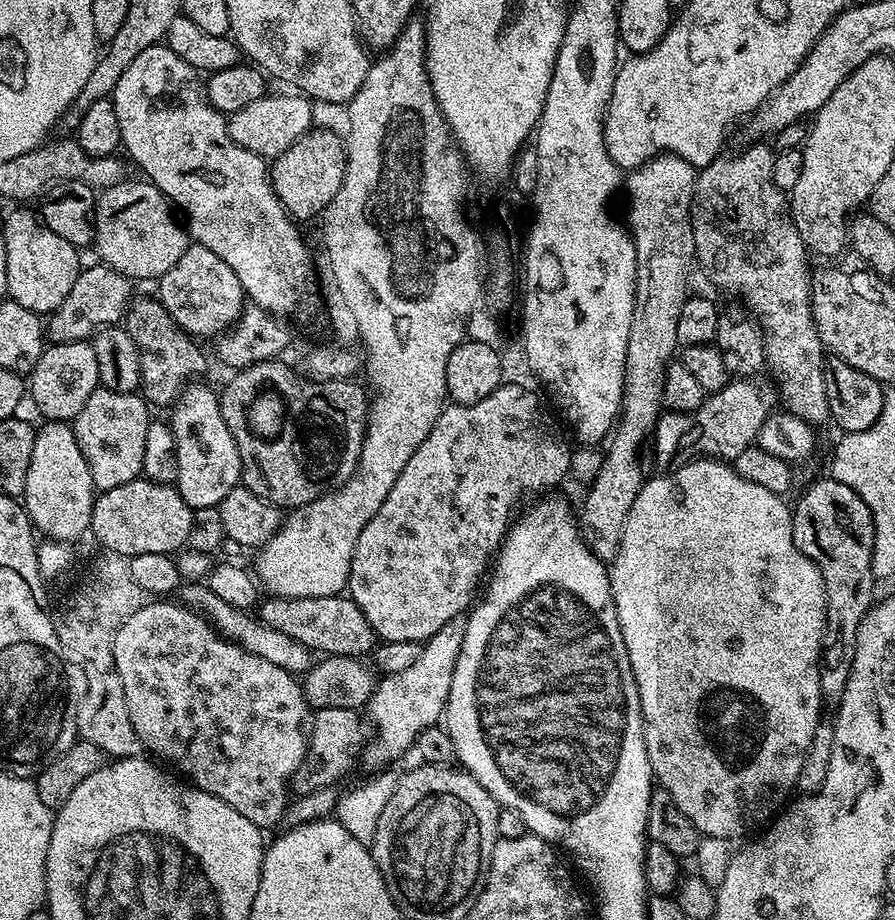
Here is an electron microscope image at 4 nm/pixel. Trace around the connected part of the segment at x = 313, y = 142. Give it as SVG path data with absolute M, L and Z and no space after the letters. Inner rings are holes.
M320 126L313 127L294 146L290 146L275 157L270 164L272 185L280 199L280 205L288 211L288 215L297 222L308 220L311 216L319 217L324 209L338 194L344 181L344 161L346 144L336 132L327 132Z

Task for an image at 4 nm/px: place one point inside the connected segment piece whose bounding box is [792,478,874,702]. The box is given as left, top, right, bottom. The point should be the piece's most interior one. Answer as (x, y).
(830, 525)

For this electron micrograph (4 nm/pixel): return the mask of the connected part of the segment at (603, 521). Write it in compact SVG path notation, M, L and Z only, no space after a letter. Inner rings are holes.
M661 154L652 160L647 160L640 167L631 169L626 176L626 188L628 184L628 220L626 219L626 227L634 242L634 258L636 259L636 305L634 306L634 314L632 315L632 325L630 326L630 338L626 346L626 370L624 371L624 397L620 403L620 415L618 423L615 425L614 431L611 433L610 439L607 441L606 447L603 449L604 461L602 462L602 470L598 470L598 478L594 478L594 482L587 489L588 497L584 500L580 512L578 508L578 527L580 536L584 540L585 546L603 562L611 562L615 560L620 543L622 542L622 534L624 533L624 523L626 522L626 514L630 514L630 506L634 506L634 498L638 498L640 487L644 484L646 473L640 469L640 451L644 448L644 443L649 443L650 437L655 433L656 422L662 415L664 408L664 399L662 398L662 390L664 389L664 379L666 378L666 370L669 364L673 363L674 357L678 352L678 314L682 314L682 306L690 298L688 292L688 275L691 274L692 268L694 272L694 257L696 247L694 246L694 234L692 233L692 223L688 217L690 210L690 198L694 190L694 182L696 181L697 169L692 167L690 162L686 162L683 158L675 154Z

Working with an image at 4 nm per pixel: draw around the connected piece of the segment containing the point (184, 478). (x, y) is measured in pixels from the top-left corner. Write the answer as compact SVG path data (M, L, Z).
M204 382L189 383L170 408L170 423L178 450L178 478L174 486L194 510L217 507L222 498L241 483L238 446L234 434L230 434L230 426L226 426L226 418L222 418L220 397L200 383Z

